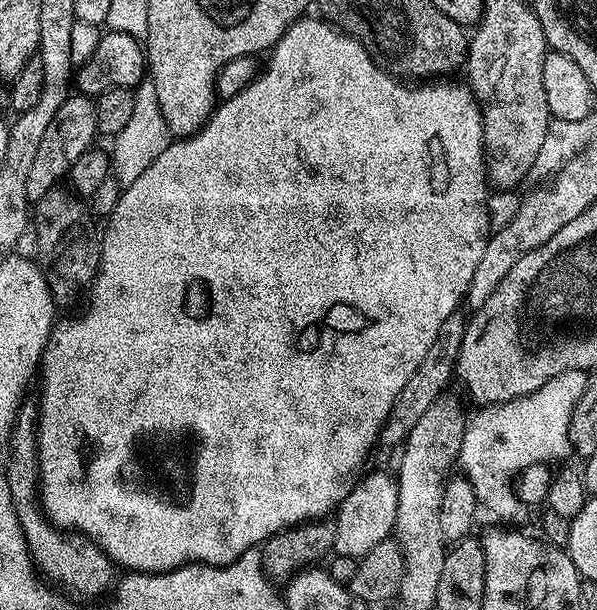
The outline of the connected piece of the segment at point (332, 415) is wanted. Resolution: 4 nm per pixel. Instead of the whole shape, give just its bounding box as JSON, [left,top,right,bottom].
[37,18,491,573]

